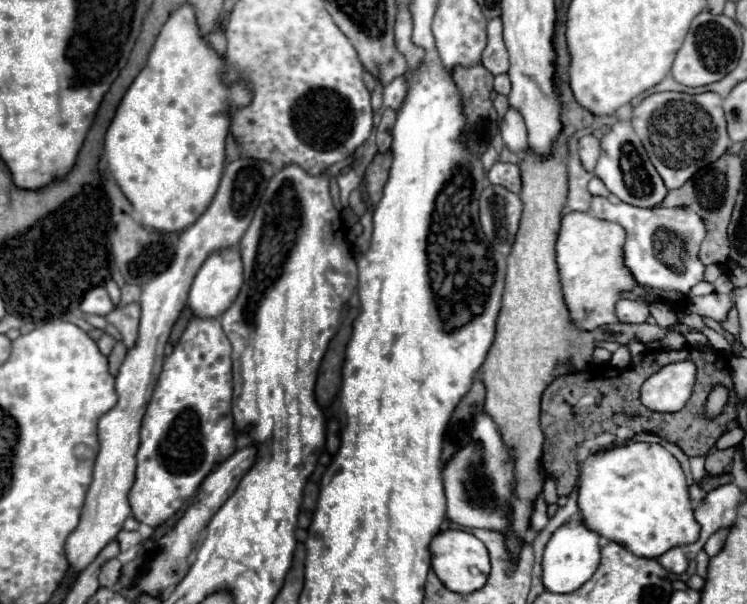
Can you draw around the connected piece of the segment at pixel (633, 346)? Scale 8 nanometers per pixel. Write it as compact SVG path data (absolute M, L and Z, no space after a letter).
M633 340L633 342L629 344L629 352L631 352L631 364L637 366L637 364L641 362L643 354L645 354L645 344L639 342L639 340Z

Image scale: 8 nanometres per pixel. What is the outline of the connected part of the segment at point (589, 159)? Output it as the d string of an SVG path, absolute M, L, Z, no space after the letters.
M587 134L587 136L583 136L583 138L579 140L579 156L581 156L581 162L583 162L585 170L593 172L599 154L601 154L599 140L597 140L593 134Z

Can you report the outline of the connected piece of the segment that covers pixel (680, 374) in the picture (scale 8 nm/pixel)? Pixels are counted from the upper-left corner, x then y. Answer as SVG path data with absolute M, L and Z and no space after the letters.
M675 362L663 366L641 386L641 402L653 412L679 412L691 398L693 384L693 362Z

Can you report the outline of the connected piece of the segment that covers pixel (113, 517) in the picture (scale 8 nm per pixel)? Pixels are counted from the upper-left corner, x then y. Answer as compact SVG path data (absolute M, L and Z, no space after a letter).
M237 158L225 166L219 190L211 202L211 206L205 210L205 214L187 230L179 234L173 260L169 266L159 272L153 280L143 284L141 294L141 324L139 324L139 338L135 346L127 352L119 374L115 378L115 392L119 396L119 402L115 408L111 408L107 414L99 418L97 436L99 436L99 454L95 458L93 468L93 482L87 490L87 500L83 506L83 514L79 520L79 526L73 530L73 534L67 538L65 552L69 566L77 572L81 572L85 566L89 566L97 554L119 534L123 528L123 522L127 516L131 516L129 510L129 490L135 482L135 454L139 446L139 428L141 420L145 416L149 398L153 396L153 388L157 384L157 378L161 374L163 358L165 358L165 344L169 340L171 328L177 322L187 292L191 288L191 282L201 268L201 264L207 260L209 254L237 246L243 238L249 222L253 220L255 208L259 206L261 194L265 192L267 182L275 174L273 166L265 160L255 158Z

